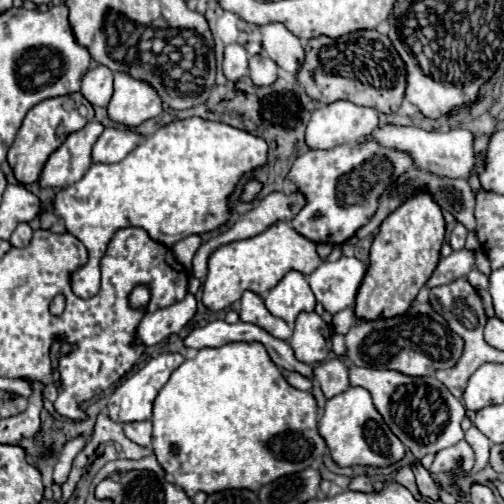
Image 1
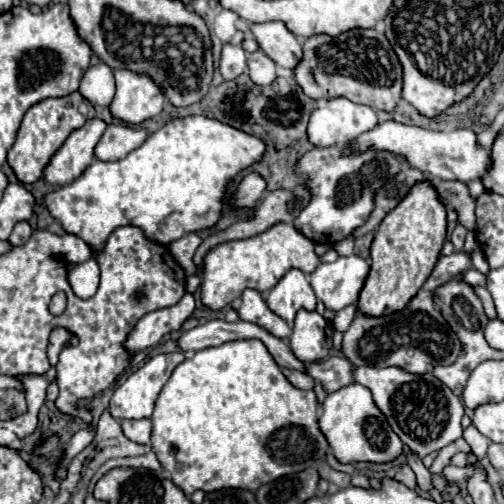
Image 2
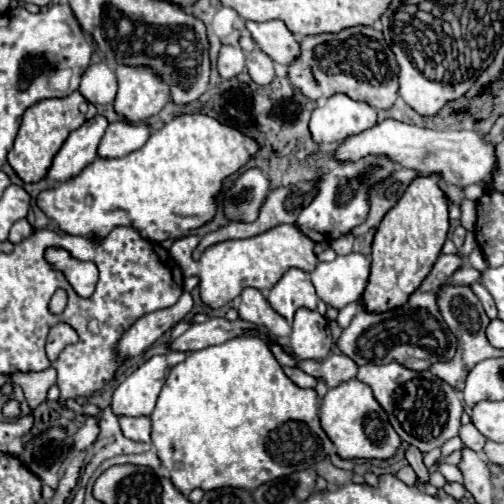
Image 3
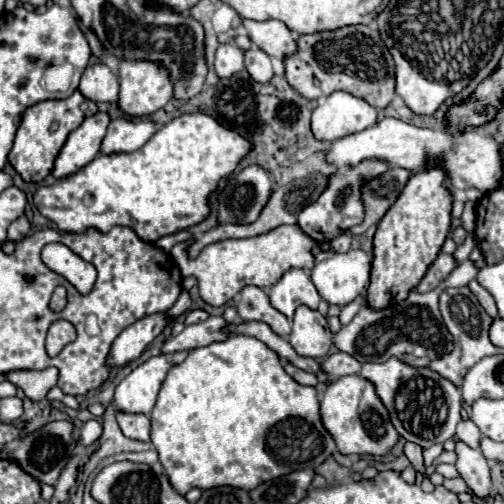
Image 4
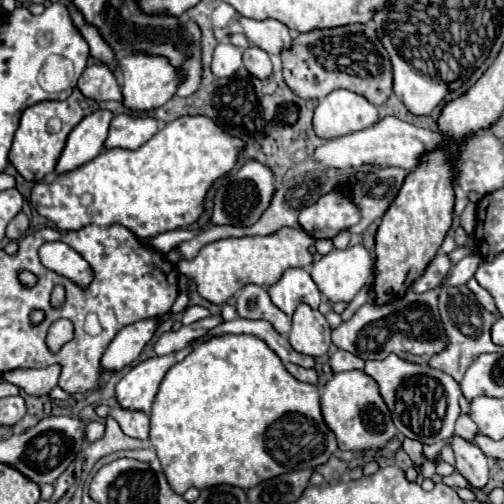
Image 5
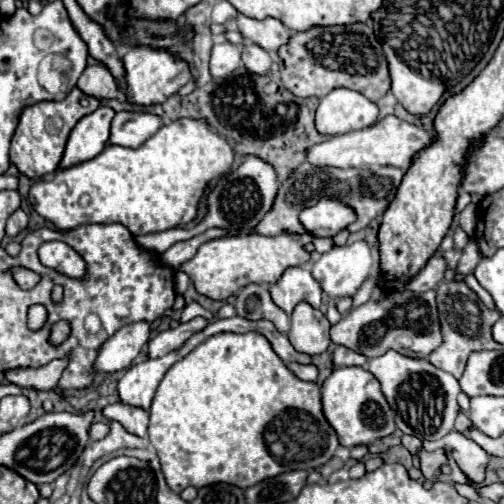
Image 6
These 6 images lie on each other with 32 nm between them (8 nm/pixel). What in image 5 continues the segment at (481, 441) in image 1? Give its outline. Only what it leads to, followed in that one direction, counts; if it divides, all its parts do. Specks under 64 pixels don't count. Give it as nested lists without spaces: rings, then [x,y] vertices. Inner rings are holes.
[[[466,414],[460,416],[460,420],[456,422],[456,436],[464,438],[470,444],[476,444],[474,438],[478,436],[478,426],[470,420],[470,416],[466,416]]]

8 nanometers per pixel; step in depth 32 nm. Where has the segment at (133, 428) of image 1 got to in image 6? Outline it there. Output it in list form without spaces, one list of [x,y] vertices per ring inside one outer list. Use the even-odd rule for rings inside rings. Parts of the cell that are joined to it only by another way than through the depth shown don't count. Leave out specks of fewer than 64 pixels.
[[[114,404],[114,406],[106,406],[102,408],[102,416],[116,420],[124,426],[126,432],[146,438],[148,436],[148,412],[142,408],[128,408],[126,404]]]

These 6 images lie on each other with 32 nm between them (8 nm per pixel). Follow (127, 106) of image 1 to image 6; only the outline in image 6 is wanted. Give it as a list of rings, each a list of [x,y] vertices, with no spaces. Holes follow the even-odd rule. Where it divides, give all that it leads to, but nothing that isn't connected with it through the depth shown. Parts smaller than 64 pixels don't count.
[[[132,48],[122,58],[122,64],[124,64],[124,72],[126,72],[124,94],[128,96],[128,102],[136,104],[136,106],[148,108],[154,104],[162,104],[172,94],[176,94],[182,84],[188,82],[188,66],[182,60],[172,58],[168,52],[156,52],[152,48]]]

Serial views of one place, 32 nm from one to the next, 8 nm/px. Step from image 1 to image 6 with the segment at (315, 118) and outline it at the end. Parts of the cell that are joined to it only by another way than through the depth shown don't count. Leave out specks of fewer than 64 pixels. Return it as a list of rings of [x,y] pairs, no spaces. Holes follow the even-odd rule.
[[[336,88],[324,96],[316,108],[316,130],[326,136],[338,136],[362,130],[378,120],[378,106],[360,92]]]

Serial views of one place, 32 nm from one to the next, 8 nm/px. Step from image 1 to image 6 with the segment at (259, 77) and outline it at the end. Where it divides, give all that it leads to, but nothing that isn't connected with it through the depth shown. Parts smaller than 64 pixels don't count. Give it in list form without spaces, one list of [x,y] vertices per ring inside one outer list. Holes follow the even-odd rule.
[[[250,44],[242,50],[242,62],[252,74],[258,74],[258,76],[266,76],[272,66],[270,54],[264,52],[264,48],[260,48],[256,44]]]

